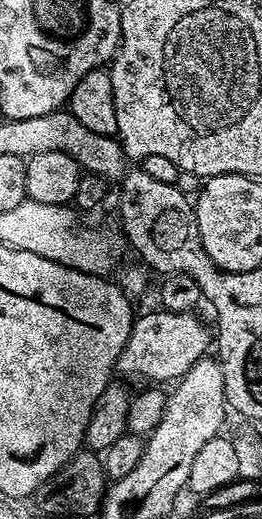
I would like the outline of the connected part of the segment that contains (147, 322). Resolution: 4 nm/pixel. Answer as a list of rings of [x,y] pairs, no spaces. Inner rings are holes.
[[[162,307],[156,313],[136,316],[131,324],[129,339],[119,356],[118,376],[144,377],[147,383],[174,383],[186,375],[189,367],[208,356],[207,344],[212,344],[213,333],[194,312],[174,313]],[[211,332],[211,333],[210,333]]]

